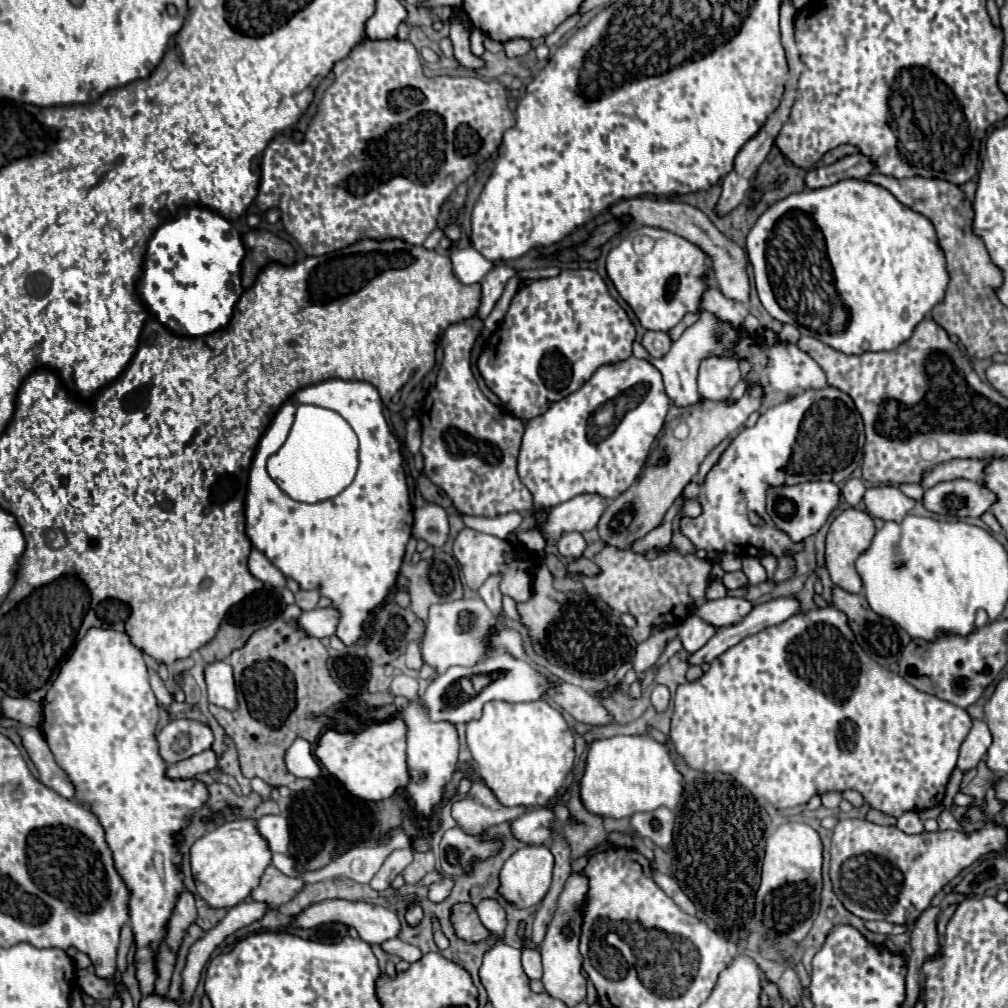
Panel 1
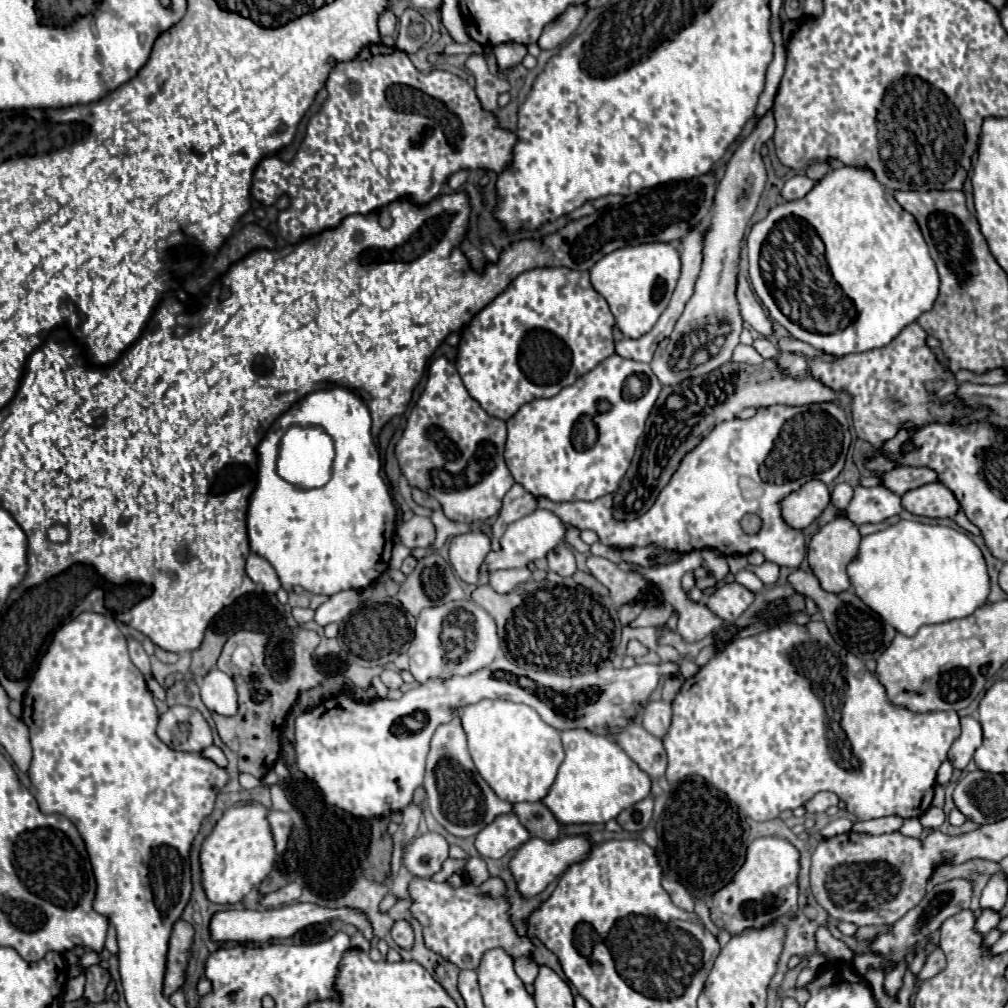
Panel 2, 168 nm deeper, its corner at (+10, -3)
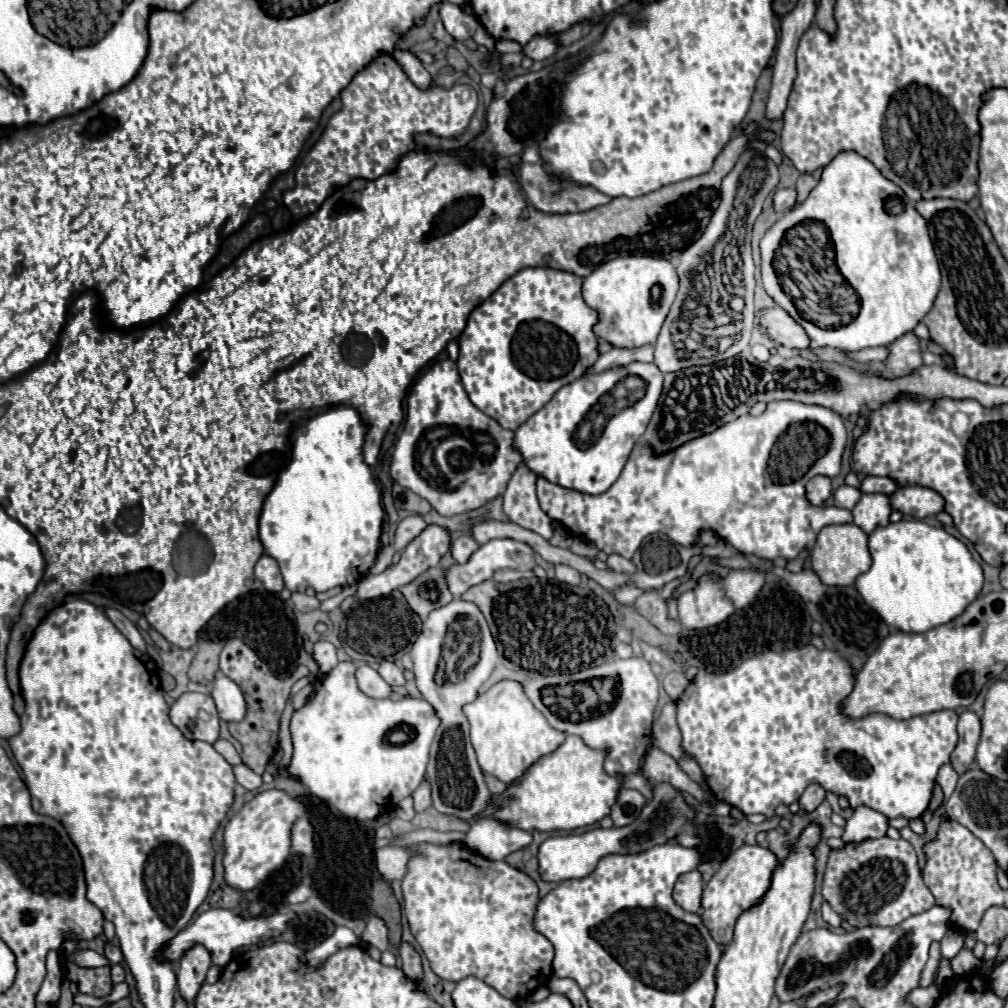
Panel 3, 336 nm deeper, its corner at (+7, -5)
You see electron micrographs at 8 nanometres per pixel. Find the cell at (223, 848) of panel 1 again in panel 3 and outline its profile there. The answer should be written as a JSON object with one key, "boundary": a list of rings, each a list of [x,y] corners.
{"boundary":[[[266,789],[248,801],[226,825],[224,829],[224,879],[228,885],[240,891],[252,891],[260,885],[276,867],[287,861],[290,853],[292,825],[306,815],[308,807],[298,797],[290,797],[280,789]]]}

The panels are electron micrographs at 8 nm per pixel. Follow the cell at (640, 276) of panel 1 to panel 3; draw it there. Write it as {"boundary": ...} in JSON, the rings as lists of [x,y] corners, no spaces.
{"boundary":[[[628,255],[602,263],[596,271],[592,271],[592,275],[584,277],[582,283],[584,301],[600,315],[594,325],[594,335],[620,349],[654,345],[676,297],[676,287],[676,269],[666,259],[656,259],[652,255]]]}

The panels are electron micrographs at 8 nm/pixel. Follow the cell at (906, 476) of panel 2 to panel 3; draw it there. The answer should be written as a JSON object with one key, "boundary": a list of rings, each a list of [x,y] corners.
{"boundary":[[[866,477],[860,483],[862,493],[882,493],[882,495],[892,495],[898,489],[898,485],[888,479],[888,477]]]}

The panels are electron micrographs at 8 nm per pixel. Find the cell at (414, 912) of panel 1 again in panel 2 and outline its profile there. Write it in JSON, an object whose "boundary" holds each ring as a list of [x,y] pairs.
{"boundary":[[[403,919],[395,921],[395,925],[393,925],[393,929],[391,929],[391,935],[393,935],[393,941],[395,941],[399,947],[403,947],[403,949],[409,949],[409,947],[413,945],[413,929],[411,929],[411,925],[409,925],[407,921],[403,921]]]}

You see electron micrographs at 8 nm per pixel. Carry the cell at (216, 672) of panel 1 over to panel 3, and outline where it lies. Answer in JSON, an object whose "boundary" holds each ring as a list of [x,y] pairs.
{"boundary":[[[218,675],[212,685],[212,697],[216,701],[216,709],[220,719],[224,721],[242,721],[246,717],[246,701],[244,693],[232,679]]]}

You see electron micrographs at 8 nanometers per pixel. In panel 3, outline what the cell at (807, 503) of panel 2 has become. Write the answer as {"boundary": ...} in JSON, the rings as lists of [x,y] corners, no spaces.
{"boundary":[[[824,475],[812,477],[806,485],[806,495],[808,495],[810,503],[814,503],[814,505],[822,505],[830,497],[830,493],[832,493],[830,479],[824,477]]]}

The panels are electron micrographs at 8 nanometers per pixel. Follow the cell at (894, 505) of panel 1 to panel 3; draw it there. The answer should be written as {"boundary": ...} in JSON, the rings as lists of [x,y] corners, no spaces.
{"boundary":[[[862,495],[860,501],[856,503],[856,507],[852,509],[854,515],[854,523],[864,531],[864,533],[872,533],[876,527],[886,527],[890,521],[892,507],[890,507],[890,499],[886,495]]]}

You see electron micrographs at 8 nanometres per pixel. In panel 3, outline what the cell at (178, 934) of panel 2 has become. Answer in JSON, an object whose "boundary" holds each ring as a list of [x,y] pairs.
{"boundary":[[[196,945],[190,951],[184,953],[180,959],[180,971],[178,971],[178,991],[186,1001],[192,1001],[202,987],[206,973],[210,969],[210,955],[206,947]]]}

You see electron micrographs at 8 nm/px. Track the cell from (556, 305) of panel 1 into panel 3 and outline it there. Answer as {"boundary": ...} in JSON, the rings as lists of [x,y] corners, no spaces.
{"boundary":[[[530,267],[504,281],[496,293],[470,313],[468,325],[458,339],[460,377],[470,401],[502,427],[516,431],[530,415],[540,411],[560,387],[582,377],[598,359],[598,341],[592,331],[598,315],[584,303],[580,289],[582,279],[574,273]]]}

